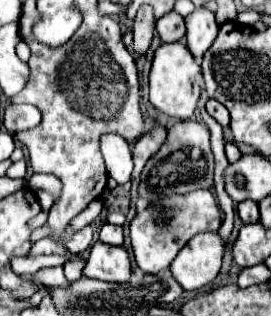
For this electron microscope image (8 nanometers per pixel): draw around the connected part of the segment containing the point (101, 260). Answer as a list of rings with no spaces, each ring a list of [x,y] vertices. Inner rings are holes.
[[[96,243],[90,249],[84,275],[90,279],[126,283],[130,279],[130,257],[124,247],[110,247],[106,243]]]

